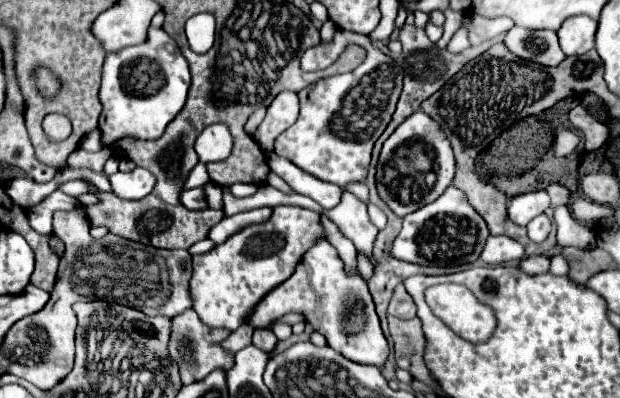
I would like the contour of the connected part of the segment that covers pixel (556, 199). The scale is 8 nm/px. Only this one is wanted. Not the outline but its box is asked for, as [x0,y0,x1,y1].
[547,183,571,212]

